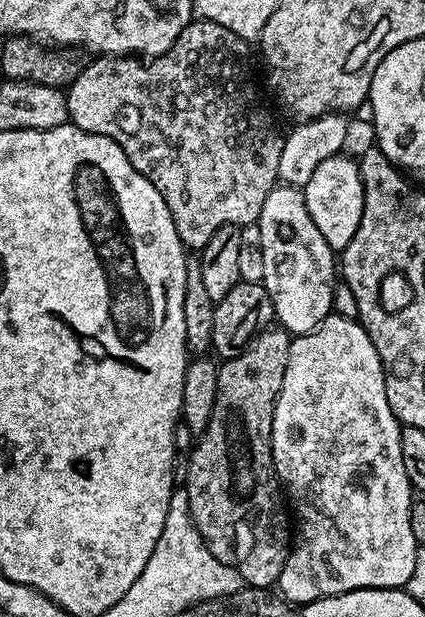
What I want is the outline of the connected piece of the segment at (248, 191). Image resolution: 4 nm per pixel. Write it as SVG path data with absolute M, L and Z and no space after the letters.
M197 18L182 29L182 33L174 41L174 45L164 55L141 61L136 57L96 57L81 71L79 77L66 88L68 101L68 118L73 127L89 131L91 135L101 135L112 139L126 153L130 165L162 193L162 201L166 201L166 209L170 209L170 217L174 217L174 229L178 229L178 237L184 242L185 248L199 249L222 229L222 225L234 225L244 228L248 224L255 224L262 213L262 205L272 188L277 186L280 174L278 173L278 160L282 158L282 145L284 135L282 131L272 124L266 108L260 104L260 95L252 84L252 71L248 68L248 47L245 40L240 39L230 29L222 29L222 25L212 23L209 19Z

